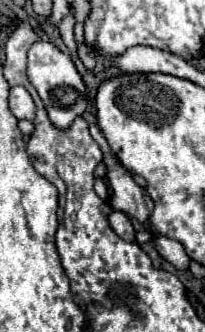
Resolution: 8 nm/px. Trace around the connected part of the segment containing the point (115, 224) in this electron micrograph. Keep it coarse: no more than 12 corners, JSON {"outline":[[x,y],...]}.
{"outline":[[113,210],[109,224],[117,236],[135,242],[135,230],[123,212]]}

